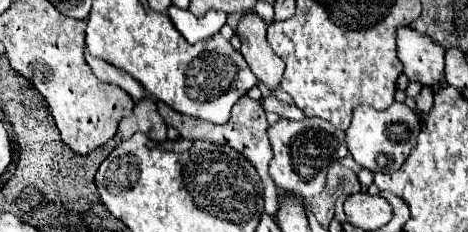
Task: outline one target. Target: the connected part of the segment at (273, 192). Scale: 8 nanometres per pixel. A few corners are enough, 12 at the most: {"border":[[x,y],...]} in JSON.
{"border":[[242,96],[226,124],[184,116],[158,102],[182,138],[228,144],[264,182],[264,210],[278,210],[268,176],[272,146],[260,100]]}

